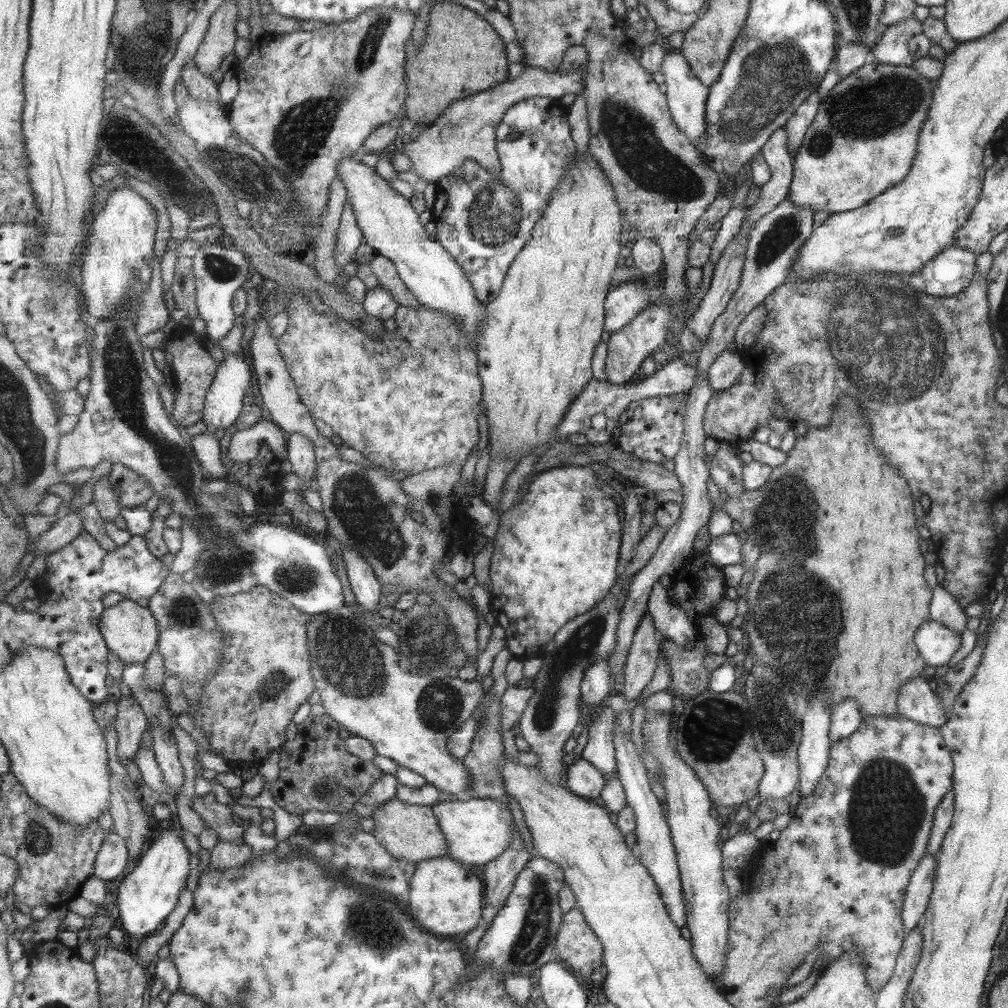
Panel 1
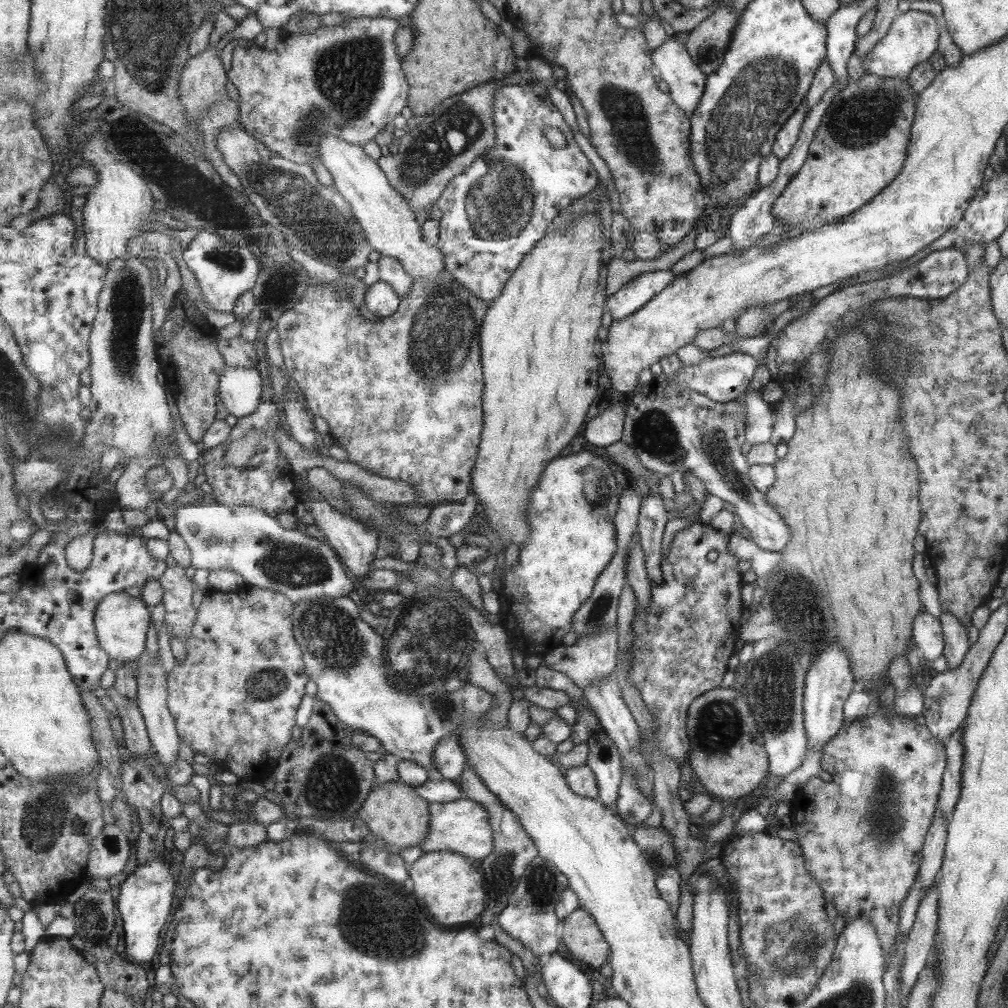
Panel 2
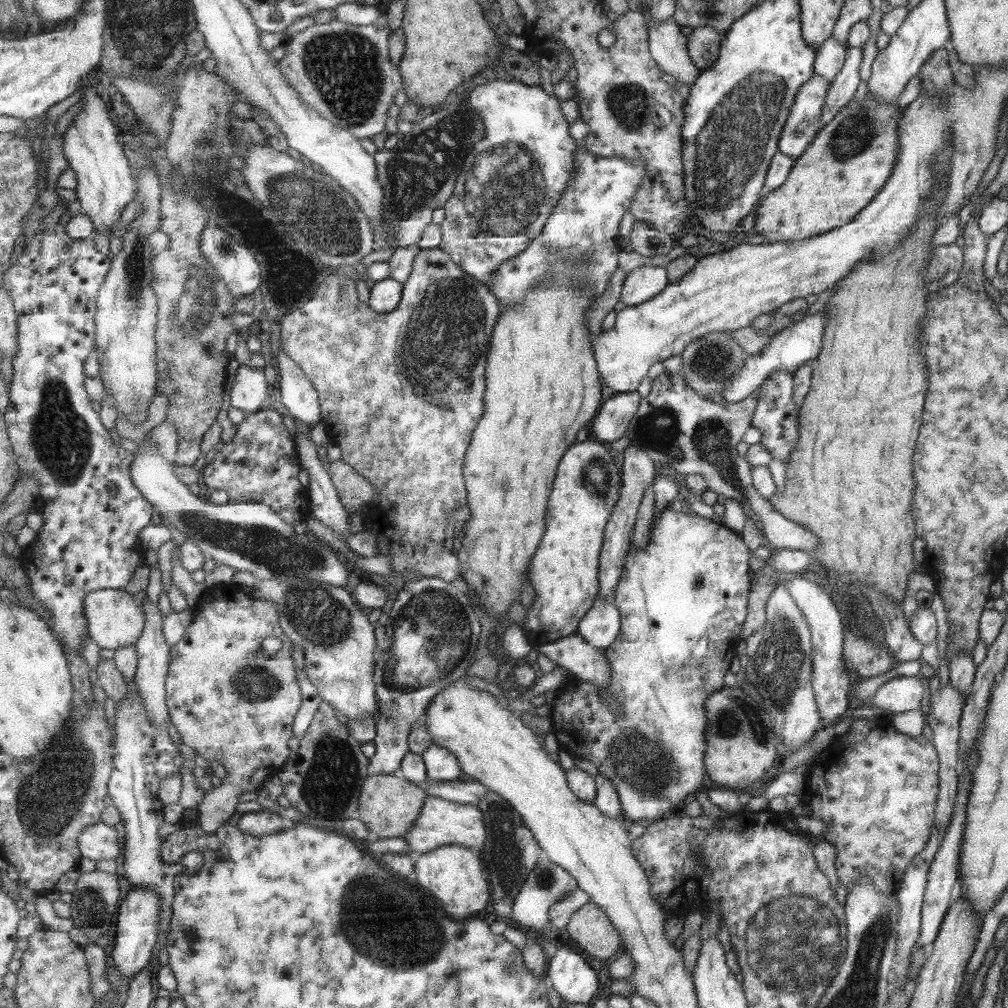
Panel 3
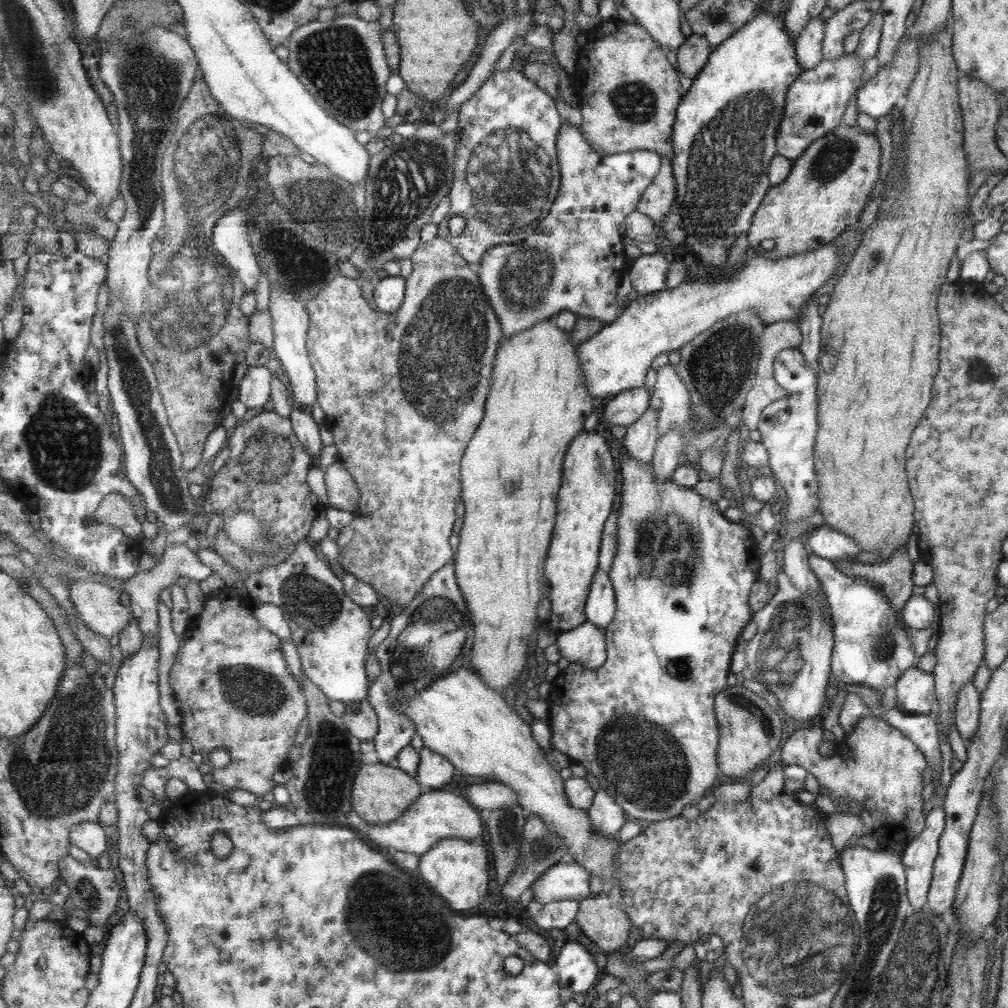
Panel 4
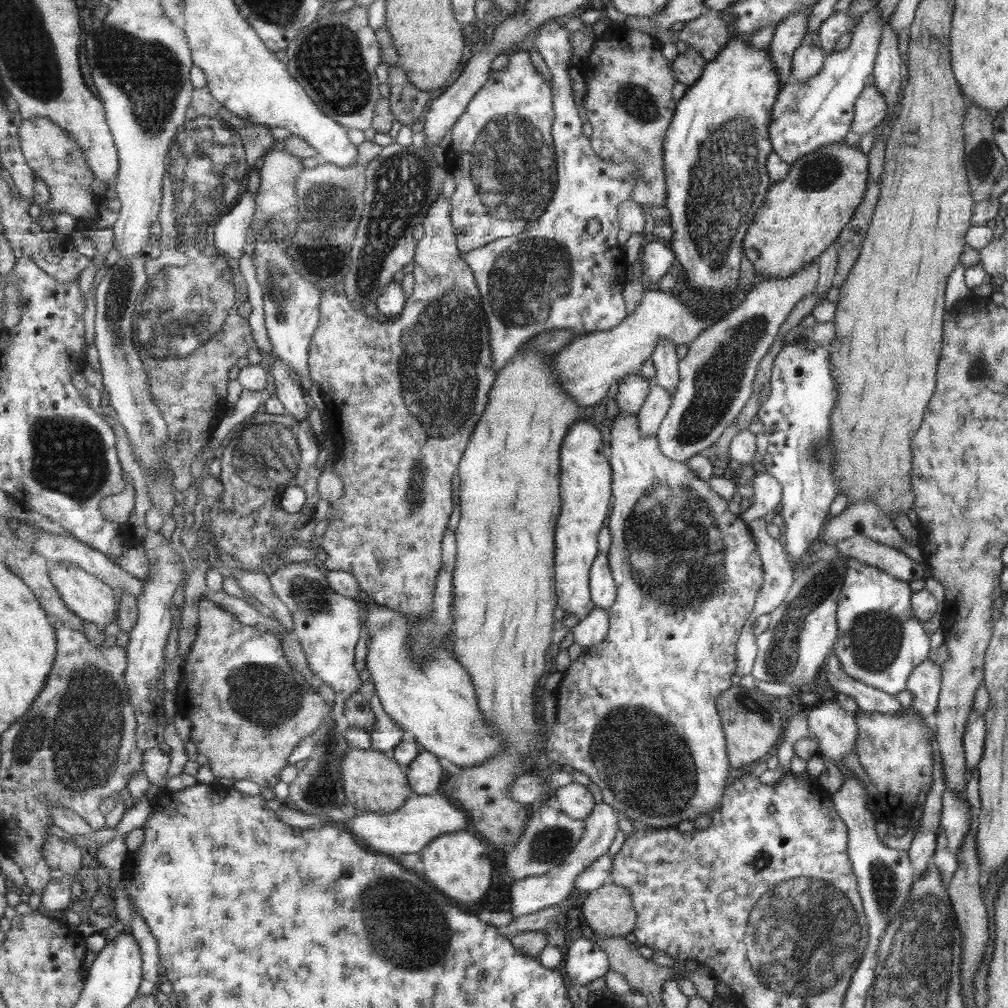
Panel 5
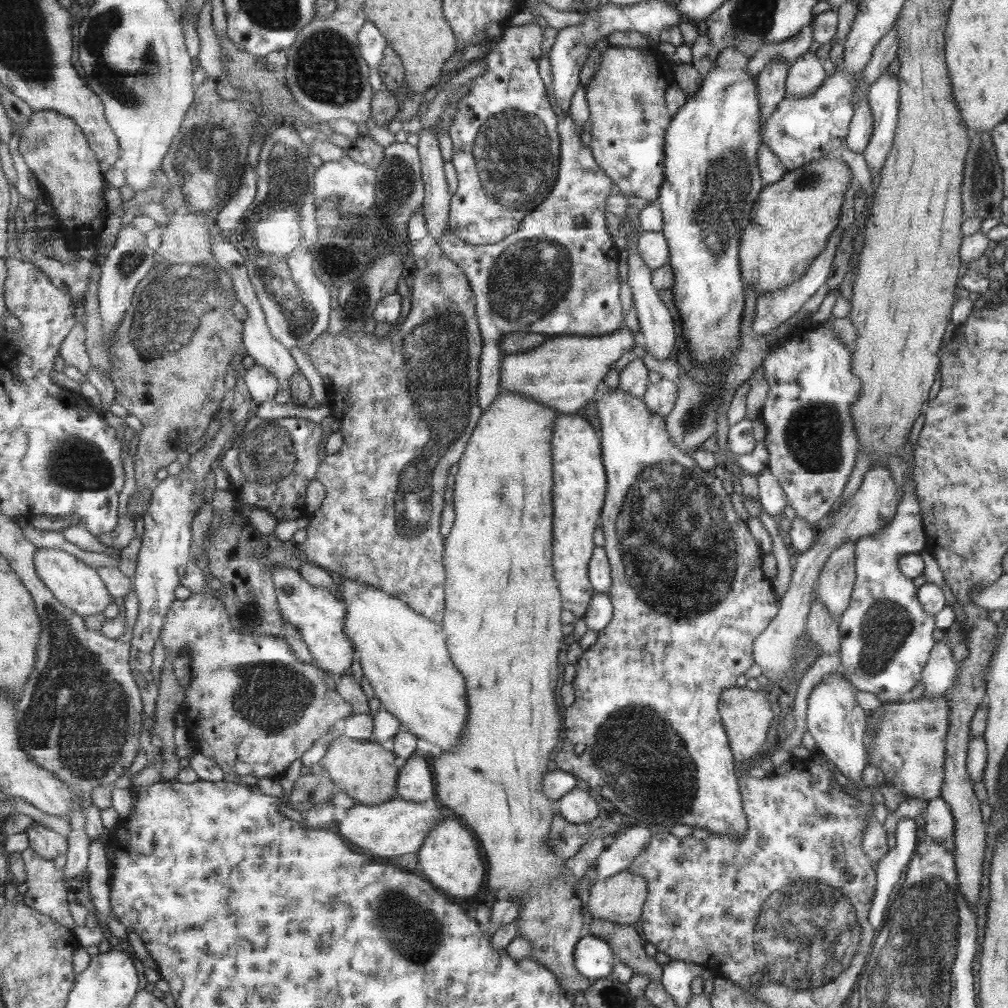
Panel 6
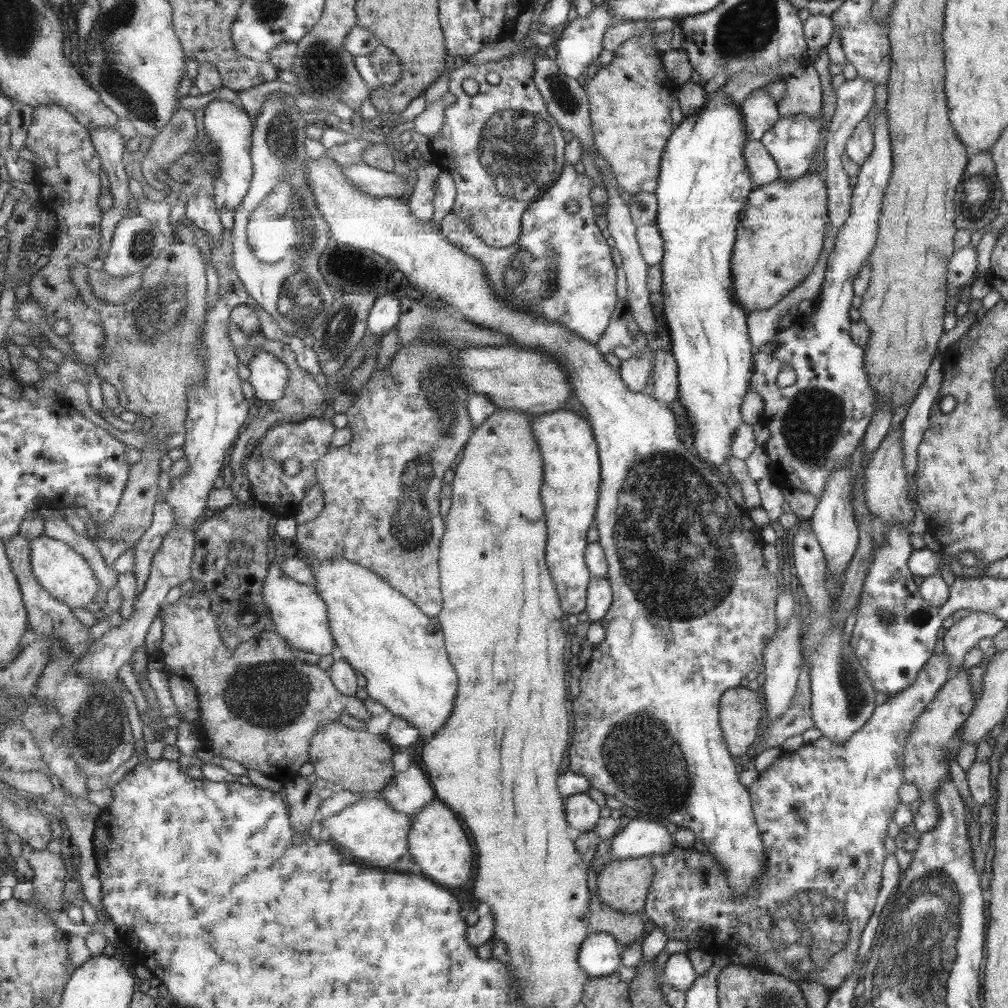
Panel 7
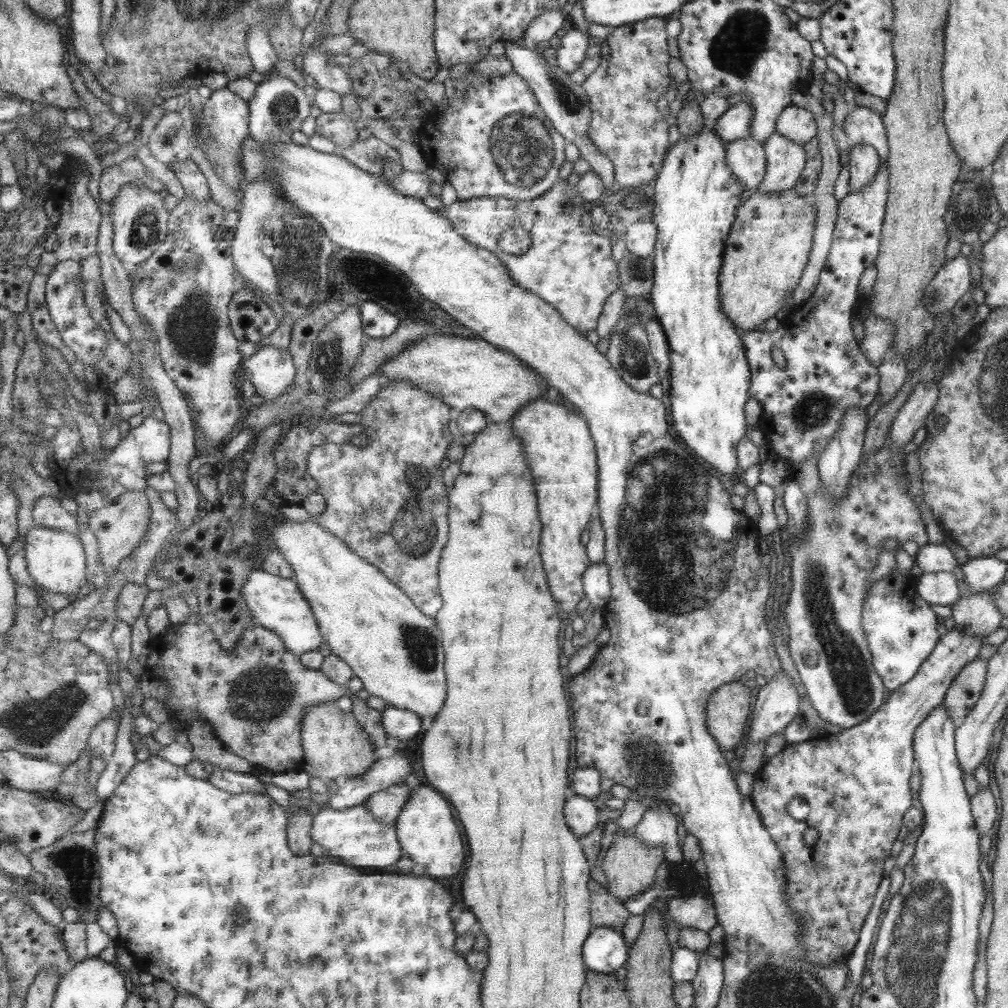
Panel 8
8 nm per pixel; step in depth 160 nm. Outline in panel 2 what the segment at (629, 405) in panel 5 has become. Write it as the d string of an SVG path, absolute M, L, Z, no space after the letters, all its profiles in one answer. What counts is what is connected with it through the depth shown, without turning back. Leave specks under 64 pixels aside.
M623 401L607 404L603 413L597 413L586 426L585 440L598 447L608 447L621 441L627 413L628 406Z

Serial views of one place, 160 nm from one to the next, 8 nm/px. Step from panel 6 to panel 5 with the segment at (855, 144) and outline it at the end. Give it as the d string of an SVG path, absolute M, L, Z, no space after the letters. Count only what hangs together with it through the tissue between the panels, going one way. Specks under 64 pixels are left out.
M865 86L855 102L855 116L851 128L857 136L867 134L871 128L876 126L885 118L887 110L884 98L875 86Z

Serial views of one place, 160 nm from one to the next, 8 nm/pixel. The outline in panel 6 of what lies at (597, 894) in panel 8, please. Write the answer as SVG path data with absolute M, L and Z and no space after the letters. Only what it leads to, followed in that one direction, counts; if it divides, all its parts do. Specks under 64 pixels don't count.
M595 917L589 925L588 934L610 942L618 962L634 968L635 974L646 976L651 983L662 980L664 965L647 955L647 940L639 928Z

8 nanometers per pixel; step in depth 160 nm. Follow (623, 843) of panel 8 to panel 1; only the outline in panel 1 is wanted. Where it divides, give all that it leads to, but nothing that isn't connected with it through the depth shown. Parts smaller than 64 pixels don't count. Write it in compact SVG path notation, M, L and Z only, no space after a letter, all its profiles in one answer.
M580 908L564 914L556 951L562 962L587 978L604 966L604 943L600 941Z

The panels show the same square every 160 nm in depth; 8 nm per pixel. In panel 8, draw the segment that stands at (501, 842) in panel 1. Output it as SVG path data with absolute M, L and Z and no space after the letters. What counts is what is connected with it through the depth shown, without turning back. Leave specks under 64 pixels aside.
M365 805L343 810L323 807L315 815L312 839L325 850L324 853L351 867L387 868L405 856L396 826L381 824Z

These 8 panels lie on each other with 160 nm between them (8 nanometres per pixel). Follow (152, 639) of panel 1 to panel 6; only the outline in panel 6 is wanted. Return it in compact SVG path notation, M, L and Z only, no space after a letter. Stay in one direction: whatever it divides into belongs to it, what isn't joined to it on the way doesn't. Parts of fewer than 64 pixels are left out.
M38 548L36 552L36 571L41 580L65 606L76 610L81 616L101 614L111 602L116 601L99 571L77 558L74 554L60 548Z

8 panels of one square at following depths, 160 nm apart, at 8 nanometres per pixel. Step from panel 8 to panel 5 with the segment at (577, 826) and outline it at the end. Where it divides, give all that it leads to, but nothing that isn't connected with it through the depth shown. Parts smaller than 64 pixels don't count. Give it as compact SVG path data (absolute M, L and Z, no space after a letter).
M578 783L557 789L555 796L560 803L560 810L573 819L589 819L597 804L591 789Z

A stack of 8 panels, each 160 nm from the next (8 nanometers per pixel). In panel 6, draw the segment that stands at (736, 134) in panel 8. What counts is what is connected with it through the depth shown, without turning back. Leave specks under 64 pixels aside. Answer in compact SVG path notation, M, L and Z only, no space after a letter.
M774 60L754 78L759 98L759 123L761 127L784 99L784 80L786 79L787 69L788 65L782 60Z

